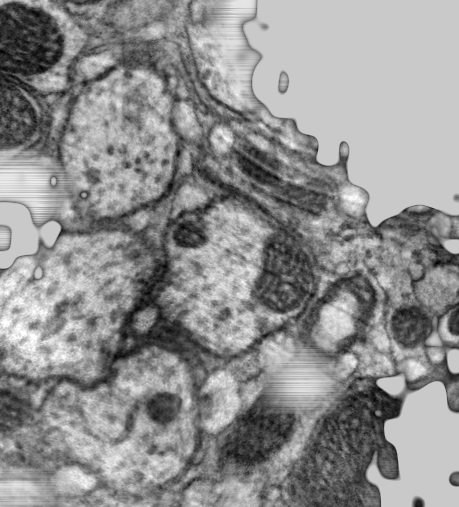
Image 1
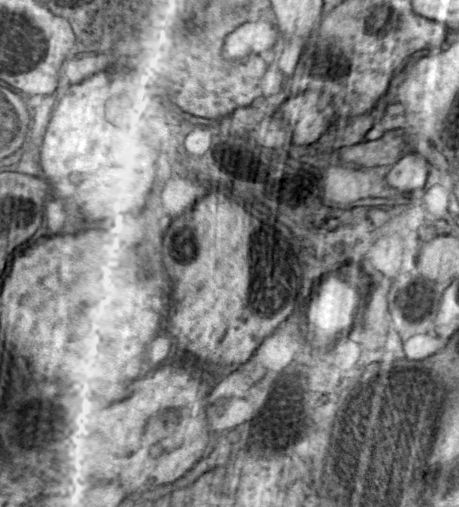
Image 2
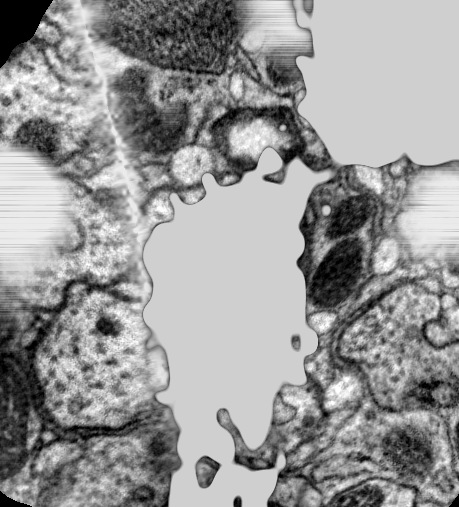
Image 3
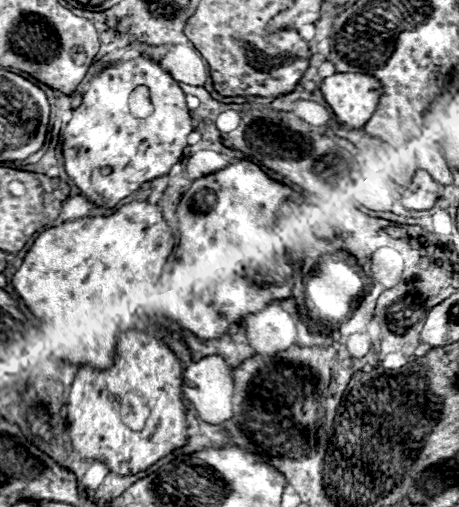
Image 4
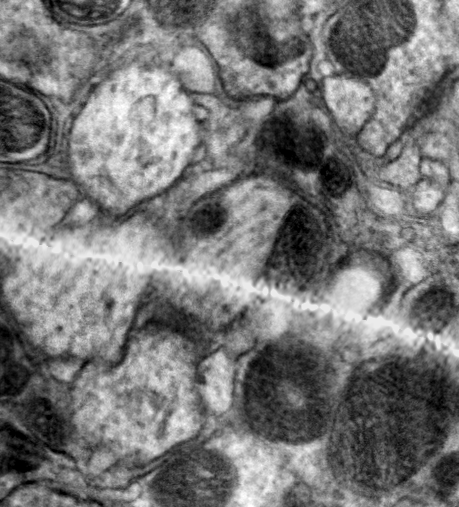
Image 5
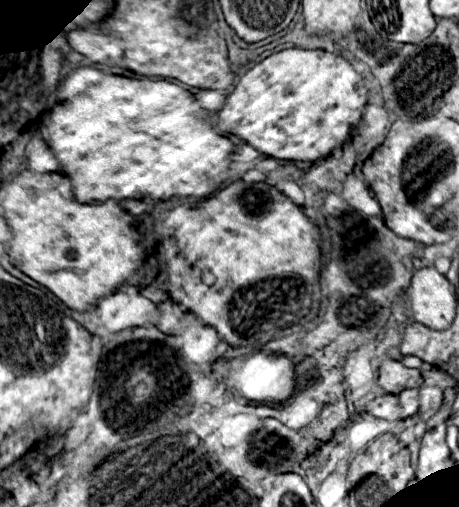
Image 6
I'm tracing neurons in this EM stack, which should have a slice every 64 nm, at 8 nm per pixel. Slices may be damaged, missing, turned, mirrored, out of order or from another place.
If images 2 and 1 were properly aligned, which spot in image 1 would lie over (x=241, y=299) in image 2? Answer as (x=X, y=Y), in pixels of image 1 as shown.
(x=251, y=286)

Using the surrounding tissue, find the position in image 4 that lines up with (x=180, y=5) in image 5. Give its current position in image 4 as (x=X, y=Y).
(x=170, y=1)

